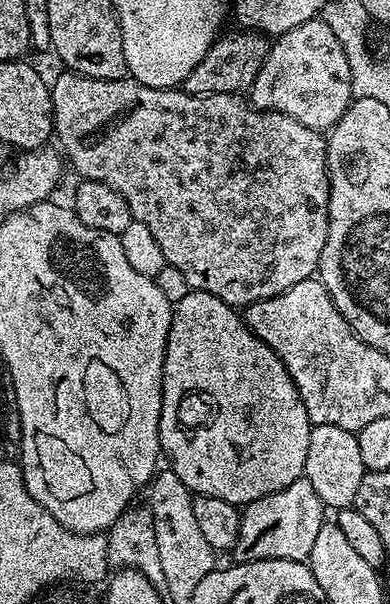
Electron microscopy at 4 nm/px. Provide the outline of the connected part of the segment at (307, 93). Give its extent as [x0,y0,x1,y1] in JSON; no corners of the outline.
[247,17,354,132]

